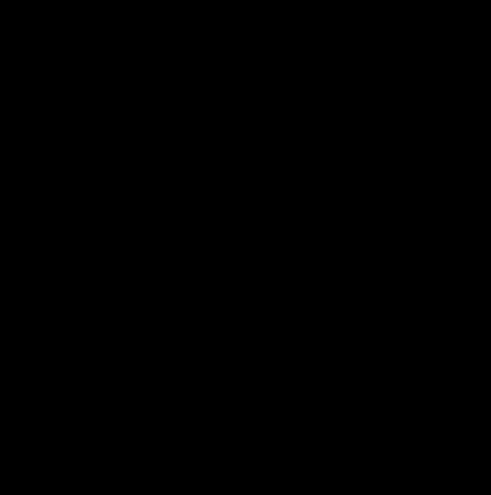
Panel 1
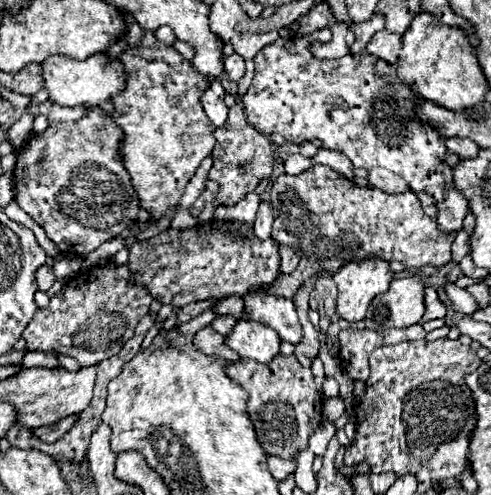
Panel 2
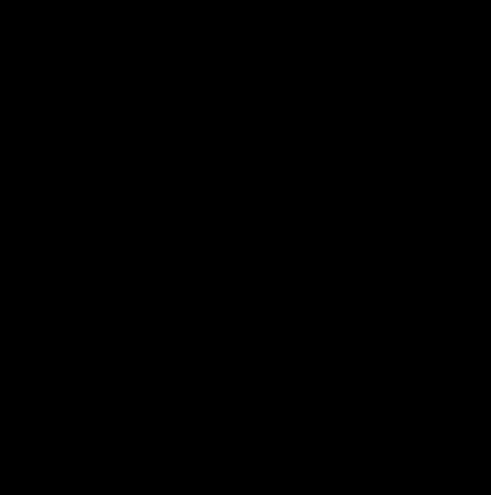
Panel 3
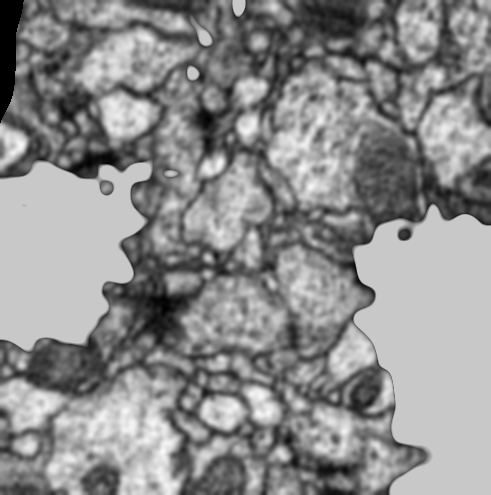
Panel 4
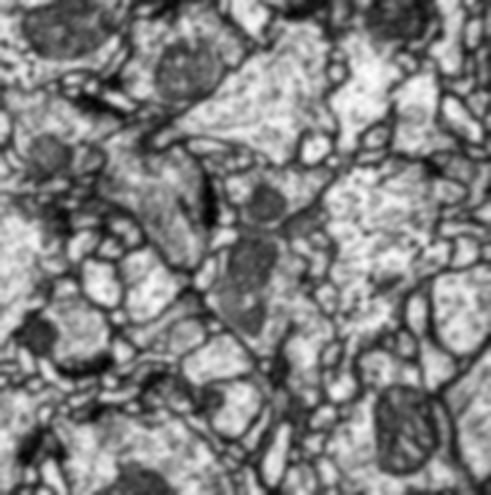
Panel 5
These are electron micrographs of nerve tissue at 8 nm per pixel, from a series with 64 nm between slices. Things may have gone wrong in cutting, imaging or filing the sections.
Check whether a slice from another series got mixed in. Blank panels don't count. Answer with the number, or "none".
none

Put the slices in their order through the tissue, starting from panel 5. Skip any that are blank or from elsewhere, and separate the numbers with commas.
5, 2, 4

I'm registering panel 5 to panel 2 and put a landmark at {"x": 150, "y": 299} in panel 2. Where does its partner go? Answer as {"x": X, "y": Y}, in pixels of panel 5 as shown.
{"x": 103, "y": 168}

